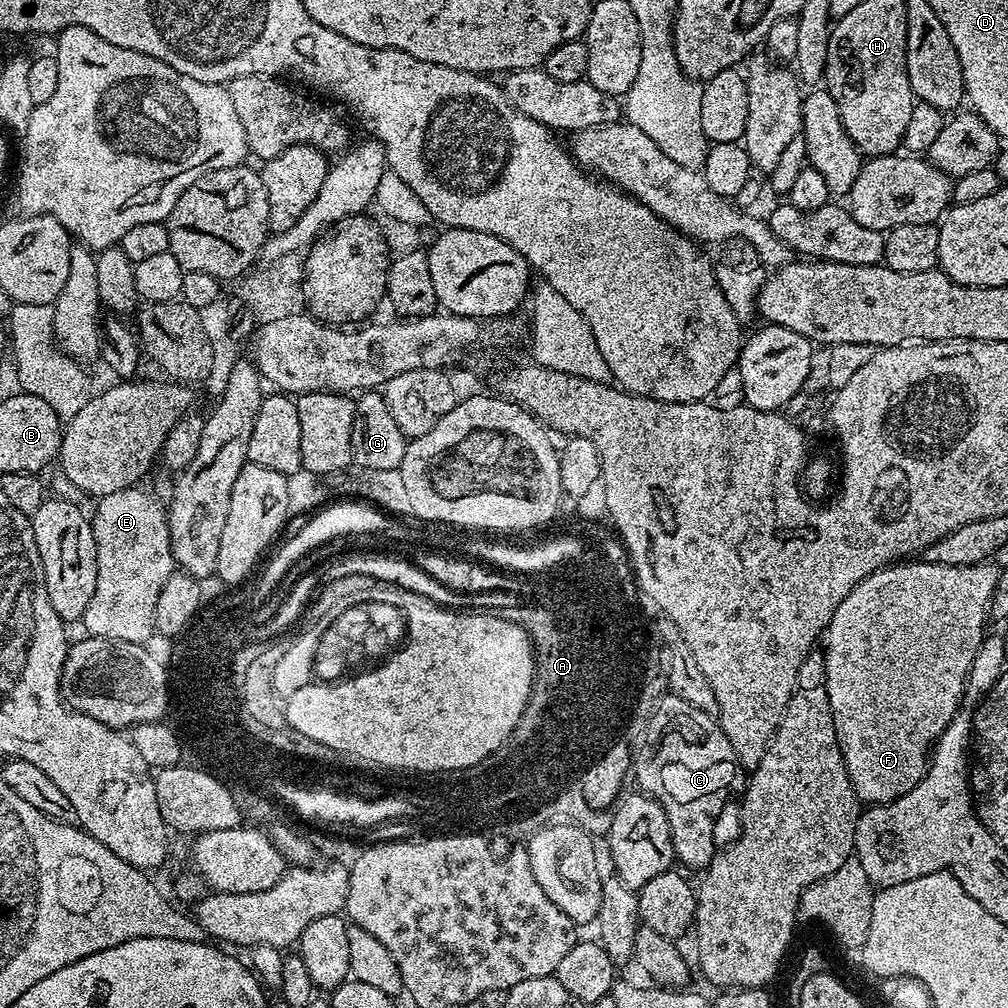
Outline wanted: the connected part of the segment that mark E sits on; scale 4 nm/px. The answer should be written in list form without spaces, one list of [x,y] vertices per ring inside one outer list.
[[[133,486],[101,496],[95,501],[96,509],[90,512],[98,558],[98,582],[94,586],[94,598],[90,598],[90,606],[86,606],[82,621],[82,627],[88,636],[147,645],[148,639],[156,632],[154,606],[158,606],[158,594],[162,594],[166,578],[170,578],[174,571],[174,561],[165,505],[159,504],[150,493],[143,492],[142,489],[143,487]]]

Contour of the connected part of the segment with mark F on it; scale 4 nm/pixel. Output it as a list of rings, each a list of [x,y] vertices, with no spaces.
[[[896,562],[891,566],[879,568],[877,572],[869,572],[866,578],[857,582],[854,590],[850,590],[850,594],[846,594],[846,598],[842,598],[842,602],[838,602],[826,629],[828,653],[824,656],[824,676],[828,679],[826,687],[830,698],[830,710],[834,718],[834,730],[840,743],[842,758],[846,762],[846,770],[850,774],[850,782],[854,786],[854,794],[864,806],[889,804],[891,800],[902,798],[902,794],[914,790],[914,786],[922,782],[928,769],[932,745],[936,743],[942,730],[946,730],[946,726],[962,706],[964,684],[968,681],[970,662],[974,662],[974,654],[978,654],[980,644],[985,638],[984,623],[990,620],[992,595],[996,592],[996,583],[1000,581],[1000,568],[992,565],[992,562],[970,566],[908,563],[912,562]]]

